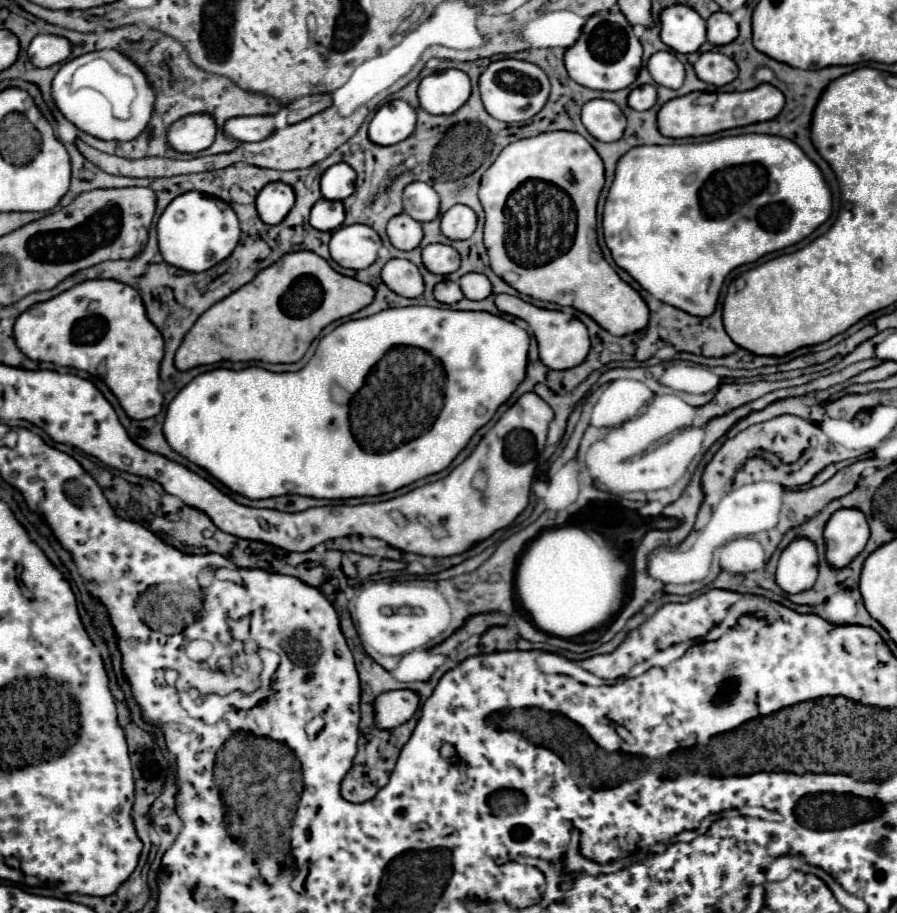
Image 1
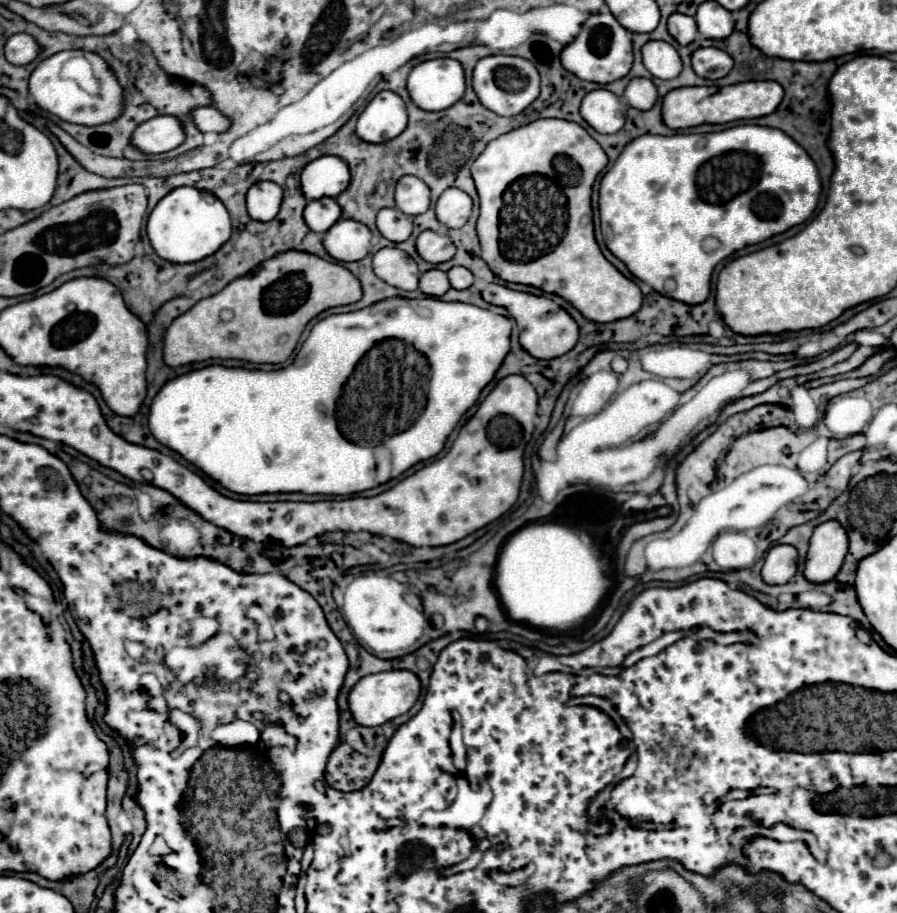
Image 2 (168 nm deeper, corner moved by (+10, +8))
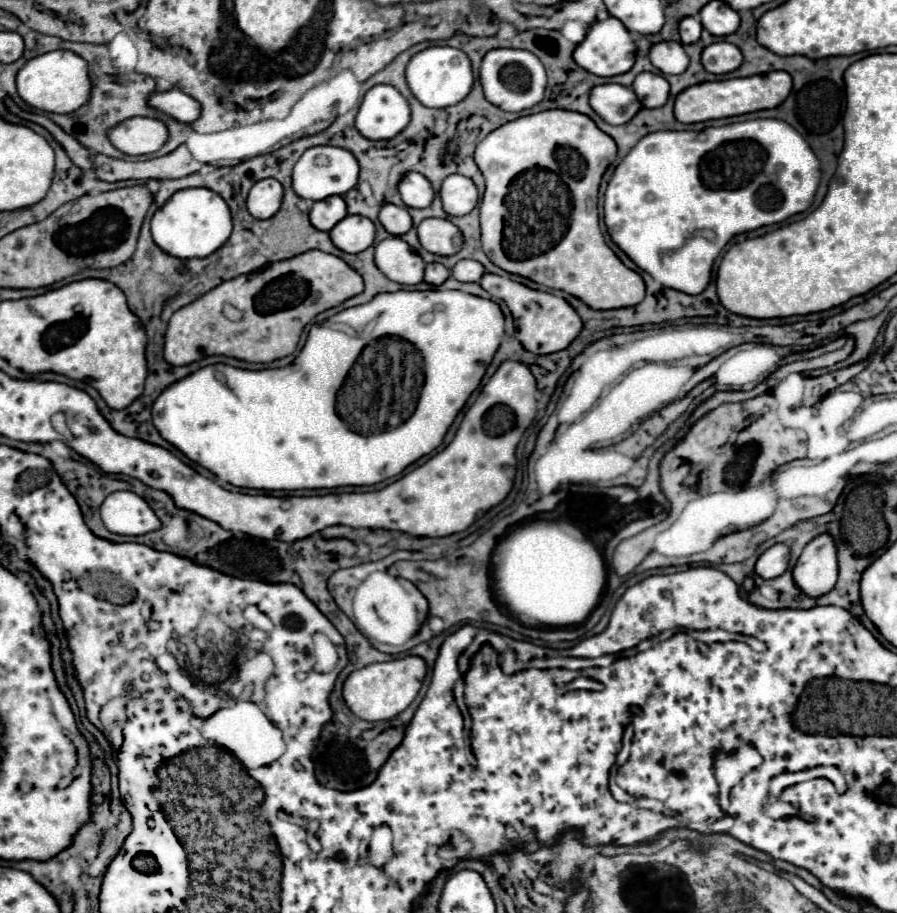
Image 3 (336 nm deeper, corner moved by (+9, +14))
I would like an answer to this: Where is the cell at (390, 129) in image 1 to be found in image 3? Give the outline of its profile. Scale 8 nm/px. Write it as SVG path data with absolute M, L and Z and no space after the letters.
M388 84L370 88L356 116L358 132L368 140L390 140L410 122L406 98Z

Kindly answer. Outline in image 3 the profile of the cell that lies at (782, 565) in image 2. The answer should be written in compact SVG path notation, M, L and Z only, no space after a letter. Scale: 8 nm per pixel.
M774 544L768 548L756 562L756 574L770 580L776 576L782 576L790 562L790 548L786 544Z

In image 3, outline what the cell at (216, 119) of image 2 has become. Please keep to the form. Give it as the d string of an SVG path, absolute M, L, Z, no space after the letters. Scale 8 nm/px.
M172 88L162 94L154 94L150 98L150 106L166 112L168 116L172 116L184 124L192 124L200 116L198 100L194 100L192 96L188 96L186 92L182 92L178 88Z

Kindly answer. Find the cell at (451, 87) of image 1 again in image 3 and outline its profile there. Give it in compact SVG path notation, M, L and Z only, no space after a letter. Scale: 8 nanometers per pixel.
M432 46L432 48L426 48L426 50L418 52L416 56L412 56L412 60L406 66L406 80L408 80L412 94L424 106L446 108L446 106L458 104L460 100L466 98L466 94L472 88L474 76L472 76L470 60L462 50L450 48L450 46Z

